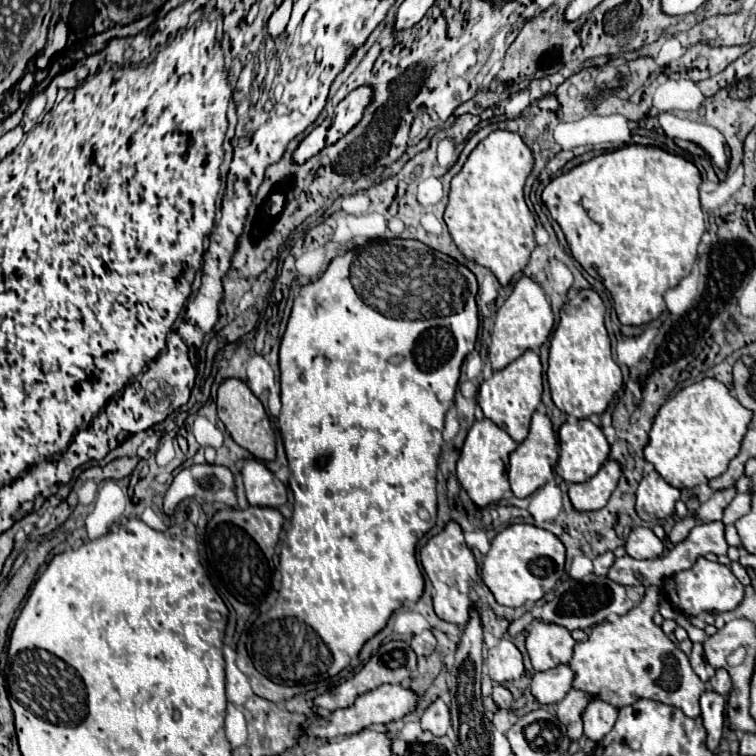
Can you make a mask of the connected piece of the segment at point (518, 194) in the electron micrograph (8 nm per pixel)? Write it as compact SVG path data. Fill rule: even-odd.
M494 131L470 153L462 171L450 183L448 207L444 213L444 221L450 229L450 235L458 247L458 251L468 259L486 269L490 269L500 285L508 285L510 279L524 269L530 259L530 253L536 247L534 241L534 217L524 201L524 181L530 175L534 165L532 151L520 139L518 133L512 131Z

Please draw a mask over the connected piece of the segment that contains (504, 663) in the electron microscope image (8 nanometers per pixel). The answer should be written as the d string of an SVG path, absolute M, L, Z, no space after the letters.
M500 639L500 643L488 651L490 679L496 683L504 683L504 681L520 679L522 673L524 673L522 653L518 651L518 647L512 641Z

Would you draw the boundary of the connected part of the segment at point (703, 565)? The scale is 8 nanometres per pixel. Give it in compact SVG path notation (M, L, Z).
M698 557L698 561L692 565L692 569L674 573L664 583L664 593L668 601L686 617L696 617L704 611L732 611L740 605L744 599L744 585L734 577L730 567L724 567L720 563L708 561L706 557Z

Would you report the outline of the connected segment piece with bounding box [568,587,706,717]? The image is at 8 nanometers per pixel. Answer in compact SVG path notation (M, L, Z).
M648 587L640 605L636 605L626 615L622 615L614 621L602 621L600 625L594 625L588 639L584 643L576 643L574 657L568 663L570 669L574 671L572 687L586 691L590 697L602 699L614 707L632 705L638 699L652 699L652 701L660 701L660 703L678 707L688 717L698 717L700 715L698 699L706 687L700 681L700 677L692 671L688 657L668 639L668 635L664 635L664 631L658 625L652 623L652 615L658 611L658 599L660 599L660 589Z

